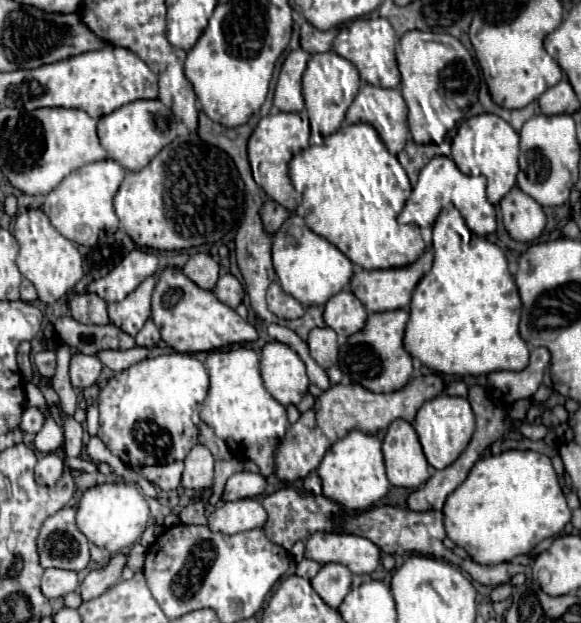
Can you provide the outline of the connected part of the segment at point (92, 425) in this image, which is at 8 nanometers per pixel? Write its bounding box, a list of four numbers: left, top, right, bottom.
[86,403,98,435]

